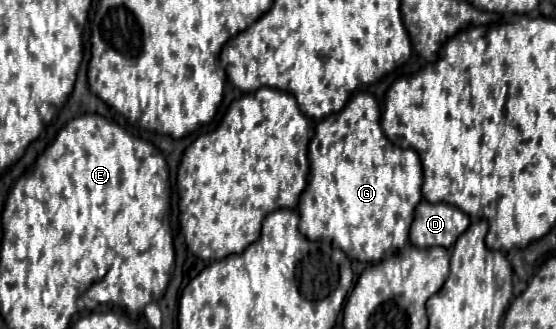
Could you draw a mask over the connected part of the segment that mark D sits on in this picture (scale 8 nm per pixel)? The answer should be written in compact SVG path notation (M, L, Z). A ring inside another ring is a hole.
M422 199L416 205L410 225L410 243L416 247L452 247L468 229L470 217L448 203L428 203Z

